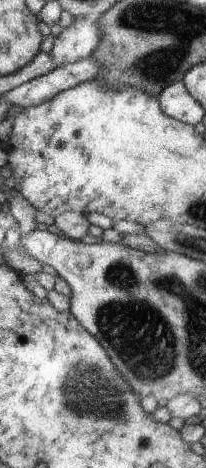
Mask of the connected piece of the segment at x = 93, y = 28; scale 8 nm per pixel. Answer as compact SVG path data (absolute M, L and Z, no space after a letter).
M75 18L72 26L65 28L55 38L50 55L57 67L87 59L100 45L102 32L98 24L89 19Z

